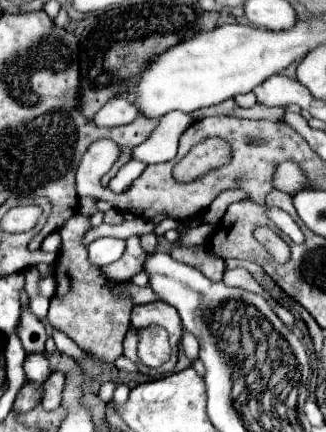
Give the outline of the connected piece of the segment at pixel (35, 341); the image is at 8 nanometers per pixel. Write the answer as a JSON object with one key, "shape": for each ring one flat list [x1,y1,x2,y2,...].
{"shape":[[26,291,20,293,20,303,22,303,22,317,20,317,20,323,18,323,18,337,24,345,24,351,26,353,42,353,44,343,46,343,46,329,32,315,32,311,28,307]]}

